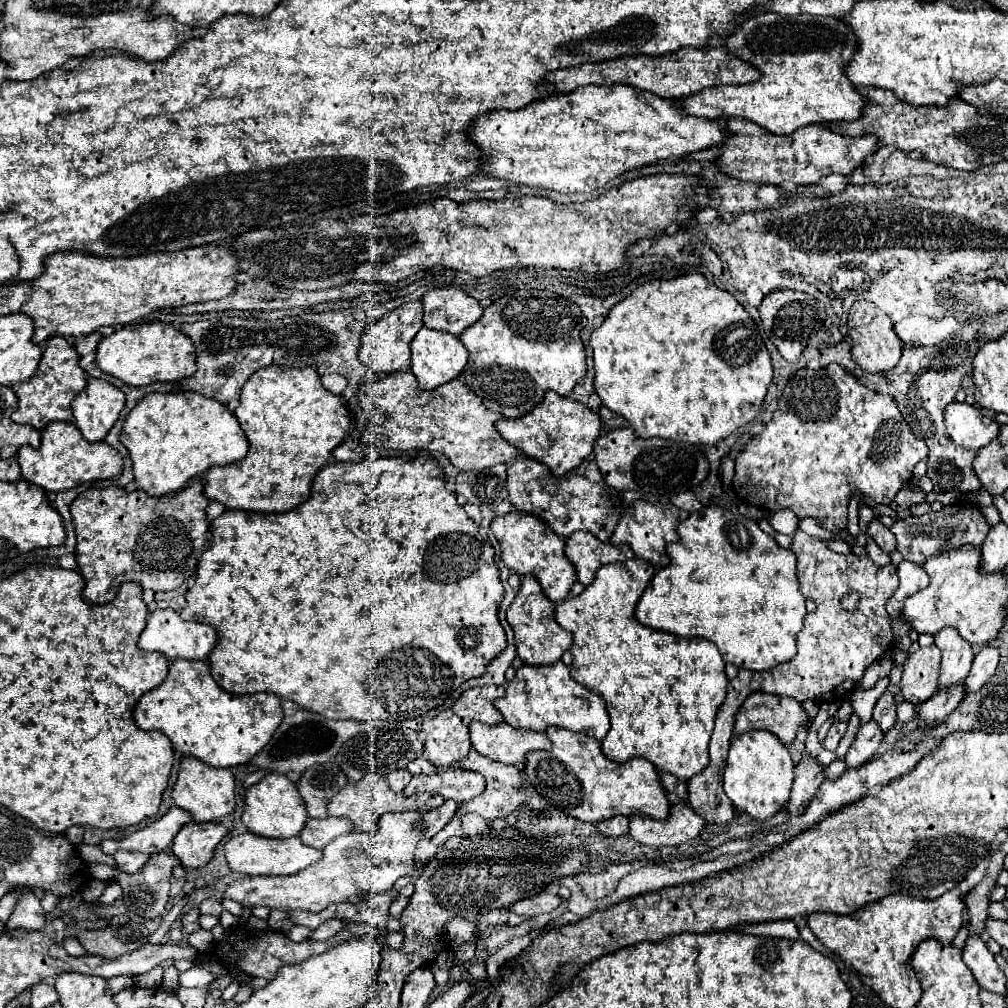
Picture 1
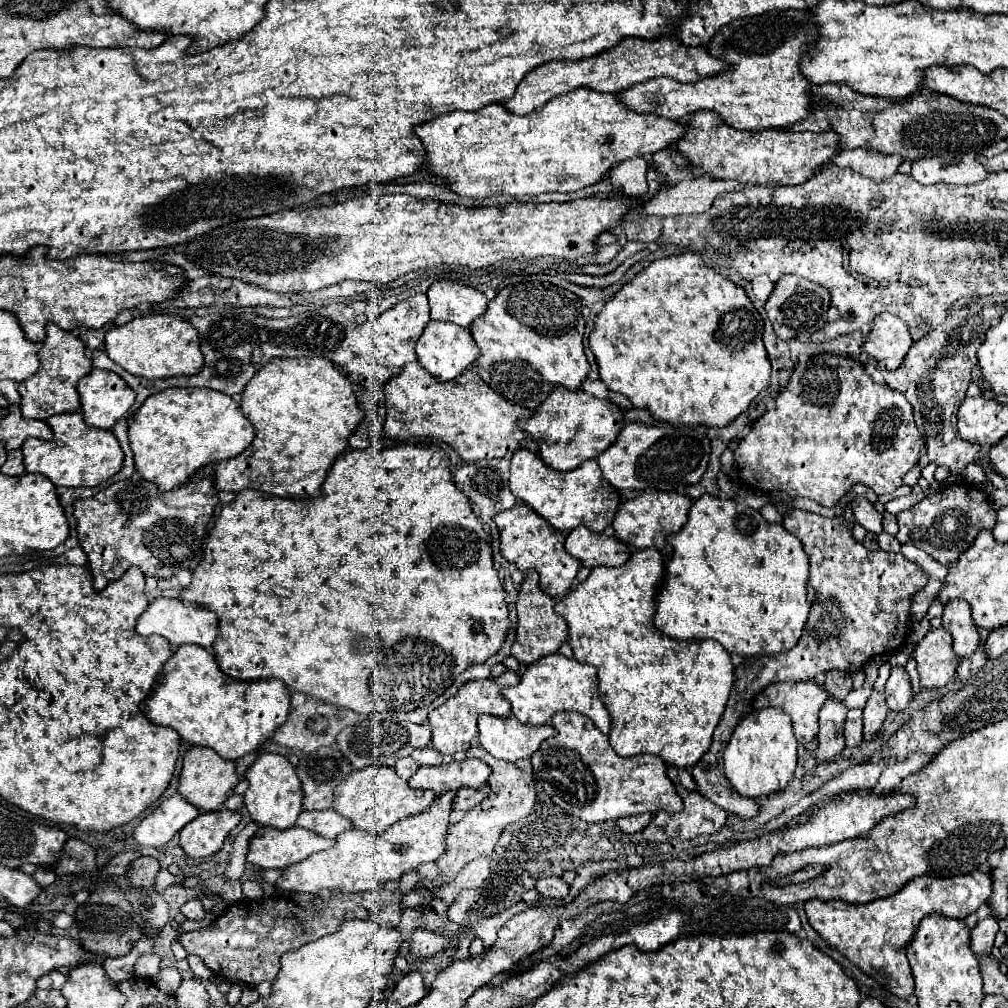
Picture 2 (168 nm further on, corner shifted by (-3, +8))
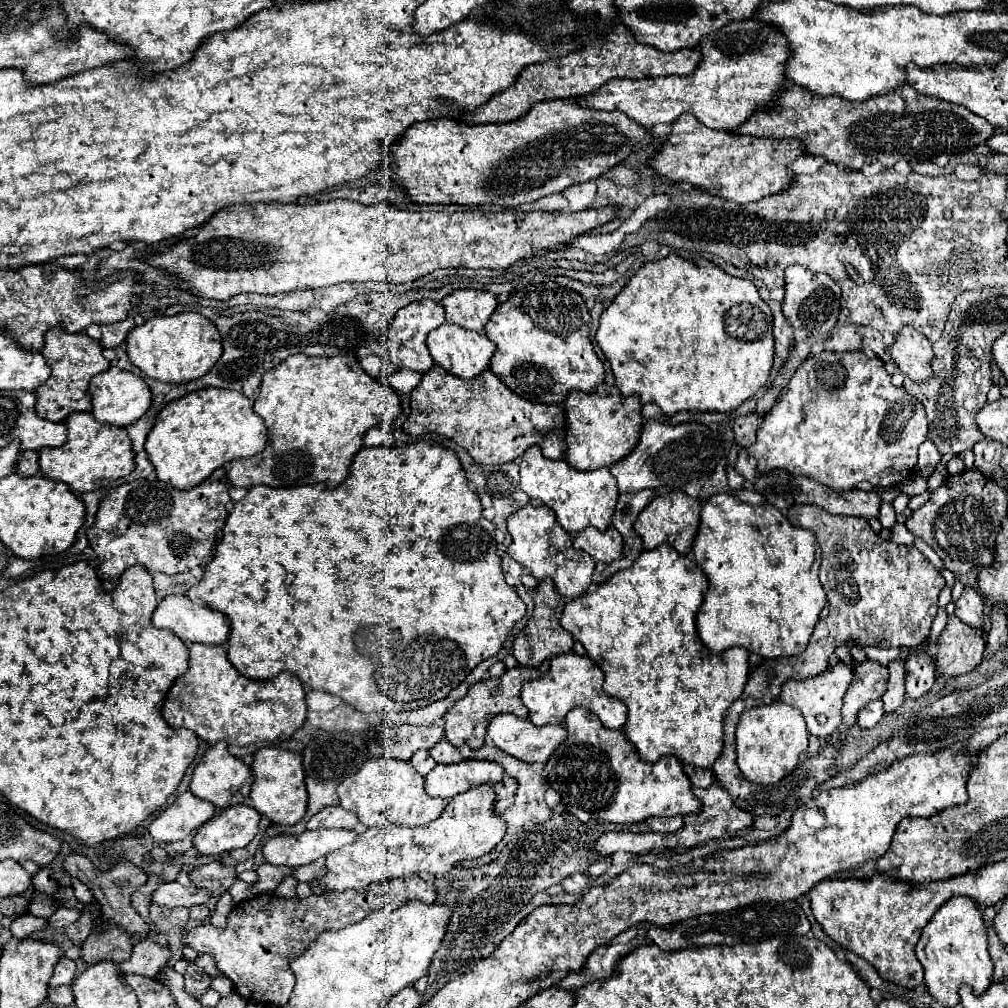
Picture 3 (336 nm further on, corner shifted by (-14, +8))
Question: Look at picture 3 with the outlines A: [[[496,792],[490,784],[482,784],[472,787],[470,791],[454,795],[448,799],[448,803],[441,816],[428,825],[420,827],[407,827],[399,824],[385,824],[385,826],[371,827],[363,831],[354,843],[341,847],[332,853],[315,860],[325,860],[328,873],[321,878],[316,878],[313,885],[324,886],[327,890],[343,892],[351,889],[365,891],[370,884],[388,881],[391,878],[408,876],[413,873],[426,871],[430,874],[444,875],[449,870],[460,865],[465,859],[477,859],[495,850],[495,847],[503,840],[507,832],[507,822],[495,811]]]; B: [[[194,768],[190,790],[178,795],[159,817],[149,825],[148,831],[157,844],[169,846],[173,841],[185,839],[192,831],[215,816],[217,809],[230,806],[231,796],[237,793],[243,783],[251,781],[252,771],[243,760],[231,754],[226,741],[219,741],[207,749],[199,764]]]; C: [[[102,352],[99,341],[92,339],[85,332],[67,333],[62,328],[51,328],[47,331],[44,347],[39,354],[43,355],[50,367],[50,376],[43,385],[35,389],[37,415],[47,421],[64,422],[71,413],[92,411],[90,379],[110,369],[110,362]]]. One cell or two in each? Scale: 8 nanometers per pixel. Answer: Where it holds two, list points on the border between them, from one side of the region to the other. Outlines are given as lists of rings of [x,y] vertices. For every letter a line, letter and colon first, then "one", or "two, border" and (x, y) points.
A: one
B: two, border (189, 790), (210, 802), (216, 809)
C: one

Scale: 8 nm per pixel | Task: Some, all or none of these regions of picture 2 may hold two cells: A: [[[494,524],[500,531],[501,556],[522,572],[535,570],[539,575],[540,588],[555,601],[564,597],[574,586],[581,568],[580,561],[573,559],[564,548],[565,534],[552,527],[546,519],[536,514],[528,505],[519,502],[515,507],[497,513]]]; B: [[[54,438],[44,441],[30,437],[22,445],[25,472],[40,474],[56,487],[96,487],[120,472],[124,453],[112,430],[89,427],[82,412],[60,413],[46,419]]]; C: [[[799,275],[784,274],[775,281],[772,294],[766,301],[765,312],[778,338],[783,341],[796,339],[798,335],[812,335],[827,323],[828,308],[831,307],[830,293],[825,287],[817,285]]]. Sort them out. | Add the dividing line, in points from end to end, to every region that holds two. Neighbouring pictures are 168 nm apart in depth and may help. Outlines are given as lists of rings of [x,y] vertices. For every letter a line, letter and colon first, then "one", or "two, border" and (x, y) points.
A: one
B: one
C: one

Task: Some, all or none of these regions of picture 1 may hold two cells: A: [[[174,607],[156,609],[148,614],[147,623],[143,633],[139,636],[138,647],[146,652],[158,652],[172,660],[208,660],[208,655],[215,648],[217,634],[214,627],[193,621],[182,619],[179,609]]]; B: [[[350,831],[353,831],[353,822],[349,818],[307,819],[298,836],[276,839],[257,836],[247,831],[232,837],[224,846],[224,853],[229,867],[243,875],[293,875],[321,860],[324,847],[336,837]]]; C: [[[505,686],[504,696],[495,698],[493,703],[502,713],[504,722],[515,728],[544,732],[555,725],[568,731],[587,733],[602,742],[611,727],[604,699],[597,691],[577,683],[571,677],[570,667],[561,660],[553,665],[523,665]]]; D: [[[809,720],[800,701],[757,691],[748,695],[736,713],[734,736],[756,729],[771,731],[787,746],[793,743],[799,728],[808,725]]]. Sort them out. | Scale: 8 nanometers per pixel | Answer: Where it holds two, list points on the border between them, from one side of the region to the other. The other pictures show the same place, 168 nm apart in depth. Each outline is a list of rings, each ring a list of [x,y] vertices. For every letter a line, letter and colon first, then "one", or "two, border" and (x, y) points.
A: one
B: two, border (298, 835), (305, 843), (321, 850)
C: one
D: one

